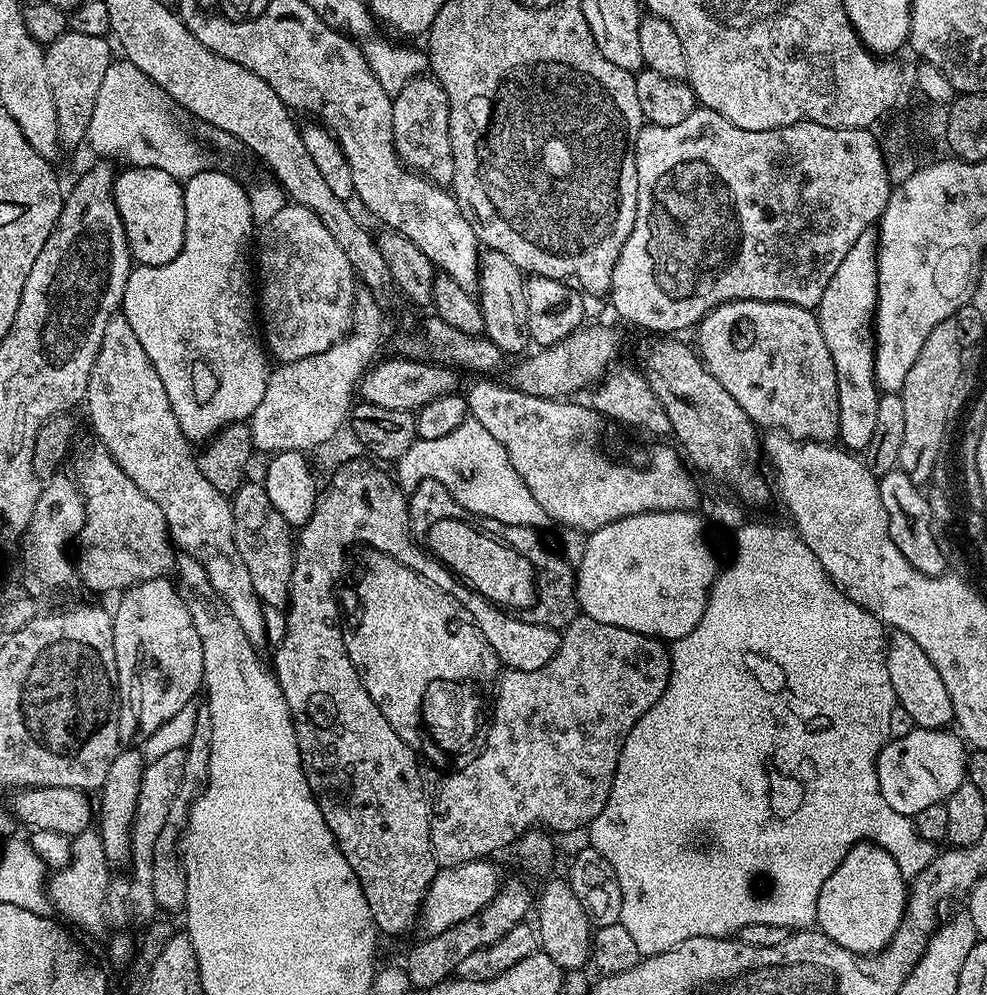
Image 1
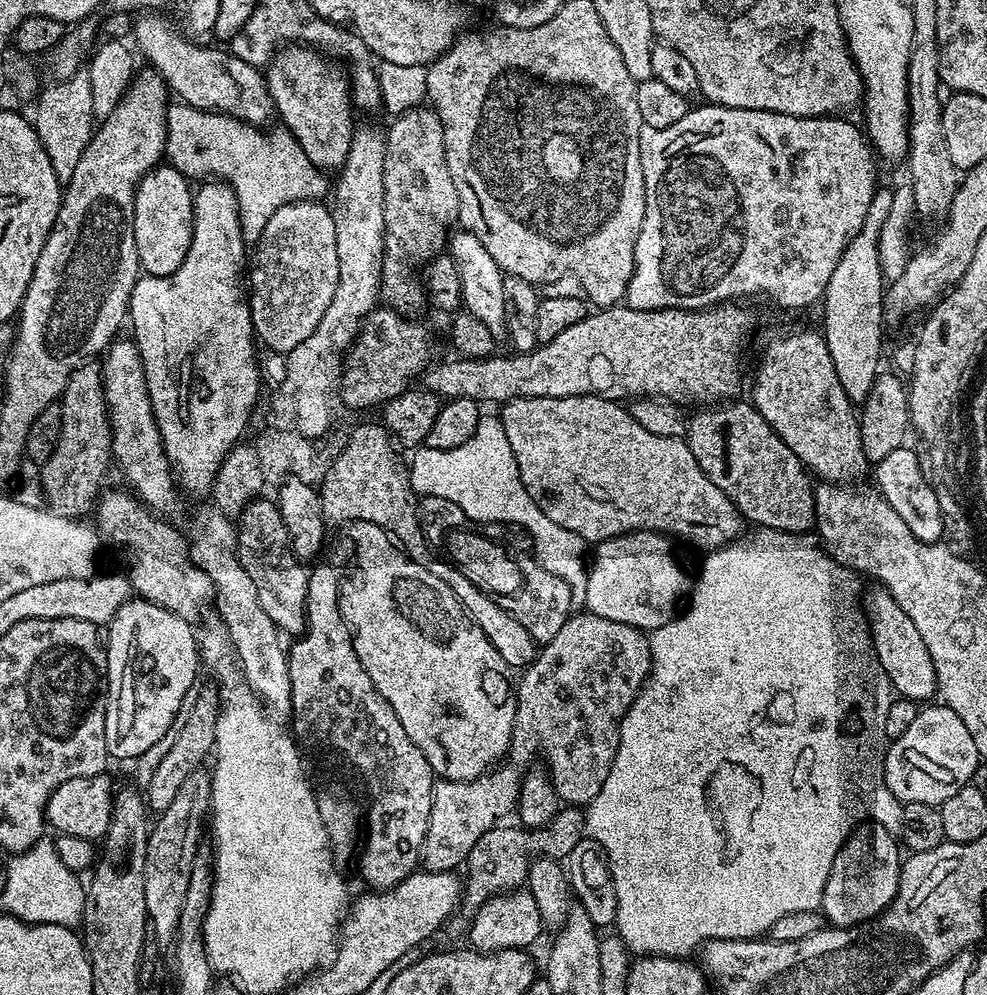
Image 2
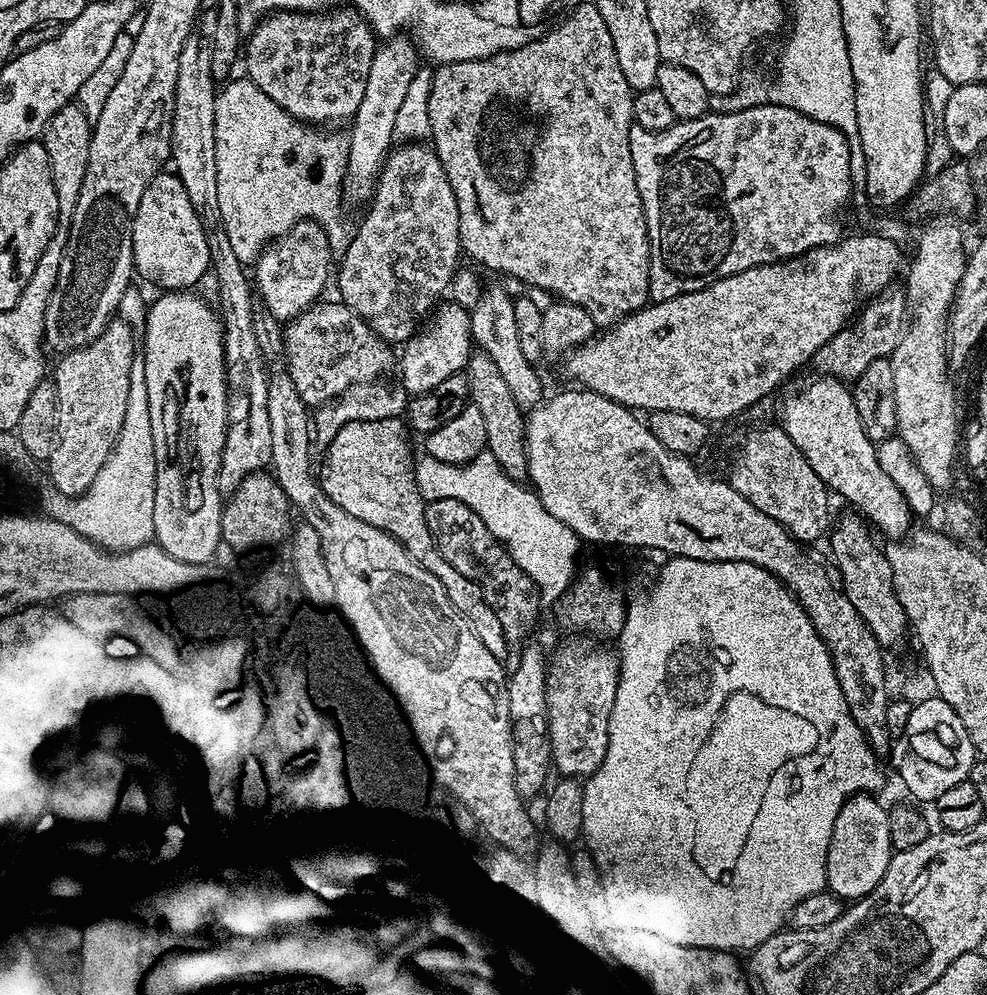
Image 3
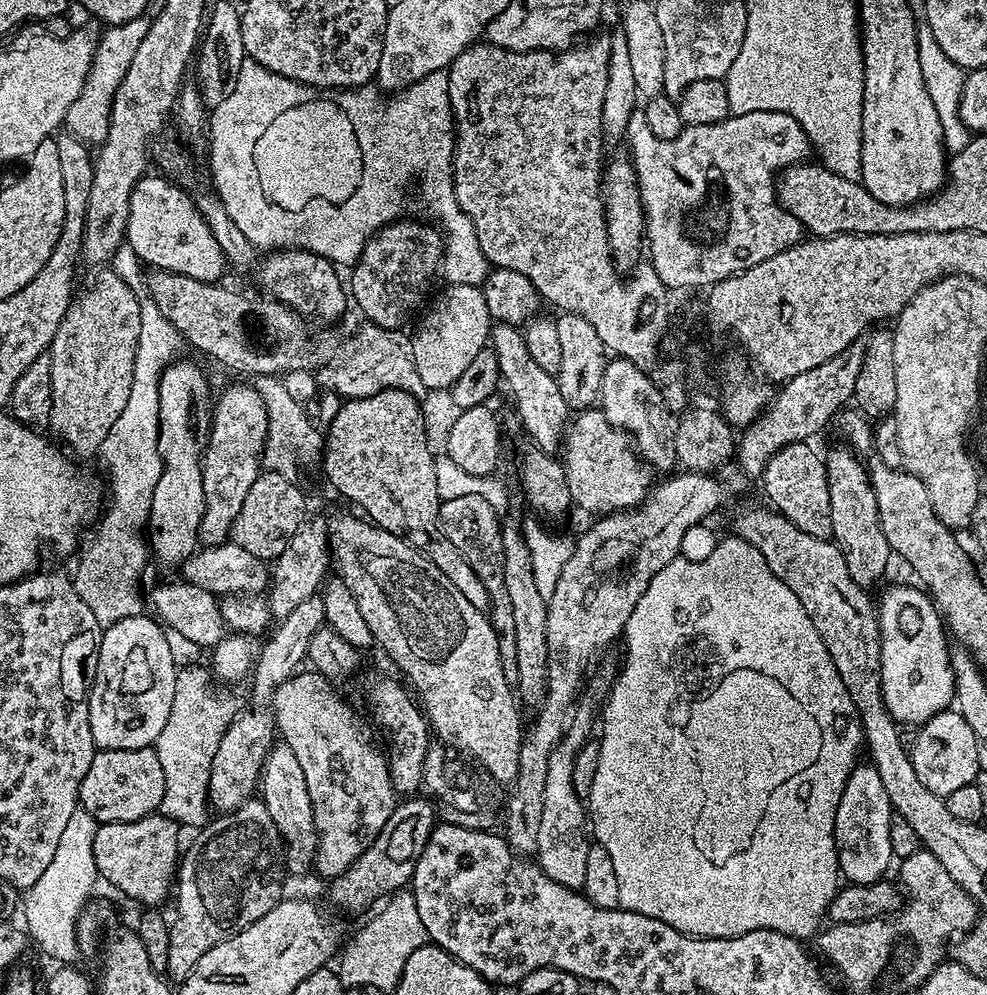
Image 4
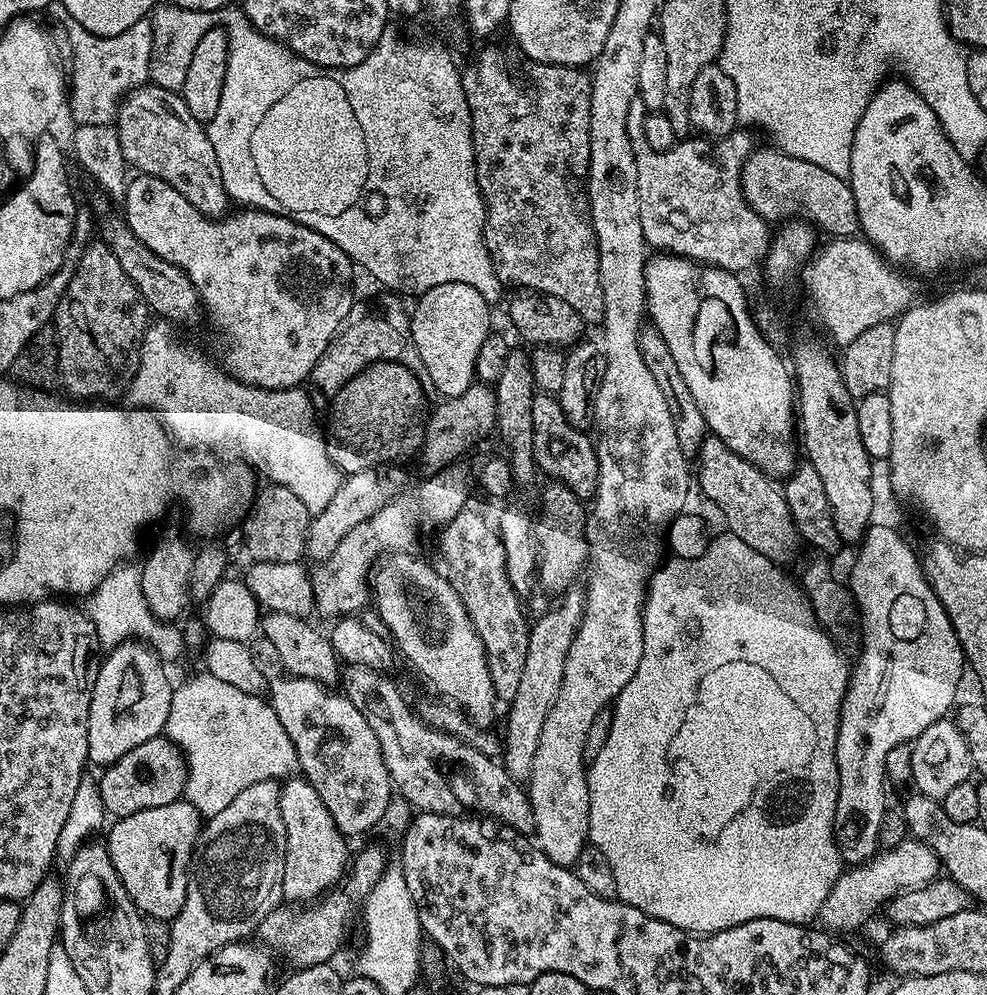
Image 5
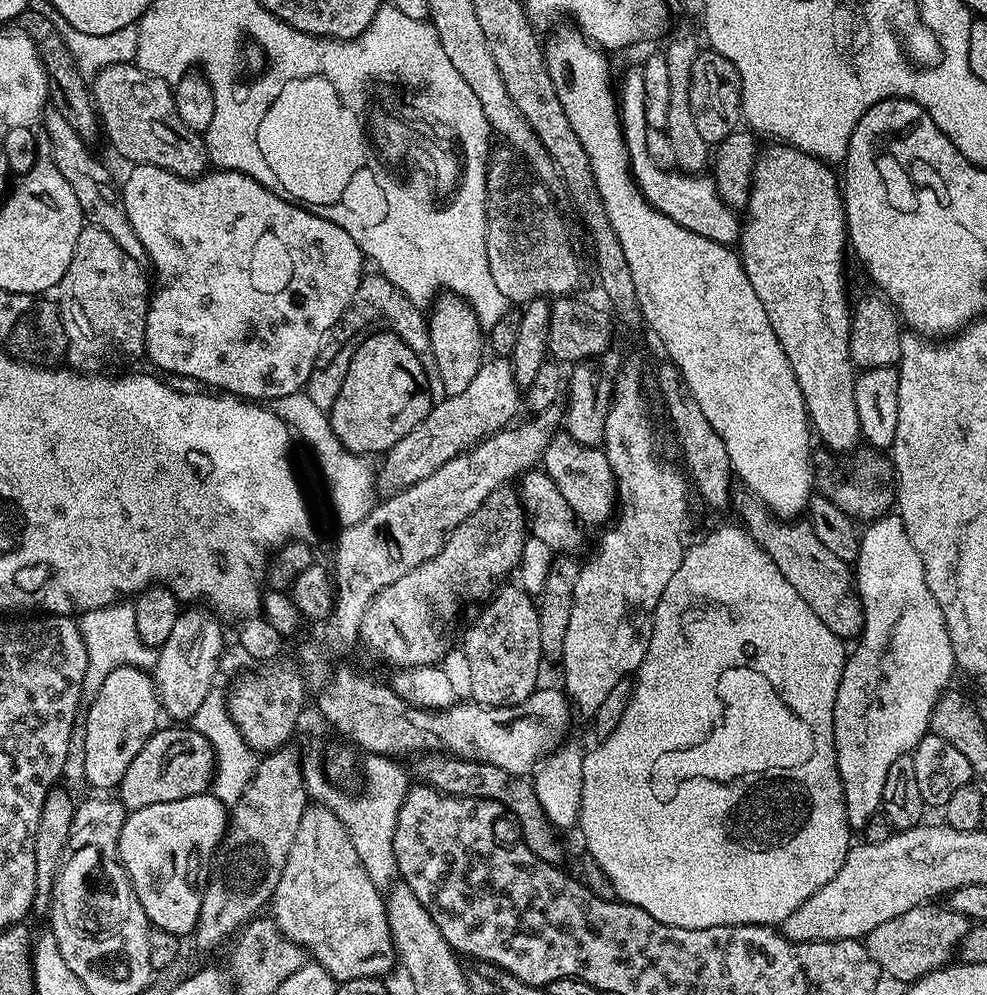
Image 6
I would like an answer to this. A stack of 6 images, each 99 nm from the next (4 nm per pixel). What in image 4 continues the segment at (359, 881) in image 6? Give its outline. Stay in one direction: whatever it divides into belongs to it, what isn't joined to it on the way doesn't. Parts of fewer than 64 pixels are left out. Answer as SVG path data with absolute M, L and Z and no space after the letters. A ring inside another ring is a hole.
M277 743L264 760L264 771L260 774L258 792L266 810L270 810L270 818L274 818L286 852L288 848L289 870L304 872L307 868L311 869L317 848L314 812L311 809L310 795L301 764L298 762L297 755L286 743Z

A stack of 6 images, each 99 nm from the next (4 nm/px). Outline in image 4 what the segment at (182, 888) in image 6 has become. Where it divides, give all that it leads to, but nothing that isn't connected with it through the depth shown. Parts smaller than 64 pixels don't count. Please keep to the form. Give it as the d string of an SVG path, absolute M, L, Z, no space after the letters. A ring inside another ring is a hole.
M161 814L134 822L99 825L90 836L99 879L109 880L122 895L144 904L140 906L160 906L167 896L169 899L178 876L178 861L182 855L180 832L180 824Z

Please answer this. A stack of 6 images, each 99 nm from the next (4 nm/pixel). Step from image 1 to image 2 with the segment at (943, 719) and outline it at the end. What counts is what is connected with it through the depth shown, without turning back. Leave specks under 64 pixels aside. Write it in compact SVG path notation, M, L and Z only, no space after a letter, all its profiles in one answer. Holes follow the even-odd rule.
M875 587L865 594L862 611L864 619L868 621L868 633L872 636L876 661L880 663L880 668L891 682L893 689L903 699L917 702L931 701L938 692L934 658L930 658L930 650L926 650L926 642L922 642L922 634L918 634L914 622L910 622L910 614L906 614L906 610L902 610L902 606L894 602L887 588Z

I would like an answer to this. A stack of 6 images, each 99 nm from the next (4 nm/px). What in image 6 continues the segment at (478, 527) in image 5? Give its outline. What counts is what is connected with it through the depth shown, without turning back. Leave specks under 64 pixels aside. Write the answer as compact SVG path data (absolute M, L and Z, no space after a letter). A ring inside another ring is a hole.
M501 583L491 593L490 599L483 605L485 608L469 622L464 632L464 656L468 659L468 672L472 675L471 699L486 706L514 706L535 692L538 687L536 675L540 672L540 660L544 656L538 634L536 600L528 597L518 585L507 583Z

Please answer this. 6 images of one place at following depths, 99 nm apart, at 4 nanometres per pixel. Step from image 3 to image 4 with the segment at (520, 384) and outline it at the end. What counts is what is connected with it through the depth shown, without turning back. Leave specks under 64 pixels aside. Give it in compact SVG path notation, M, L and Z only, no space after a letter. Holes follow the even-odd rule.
M495 323L491 327L490 347L498 358L500 377L514 395L518 416L532 438L531 443L543 452L557 453L562 444L563 430L570 420L570 410L563 401L555 376L541 369L531 357L523 333L517 327Z

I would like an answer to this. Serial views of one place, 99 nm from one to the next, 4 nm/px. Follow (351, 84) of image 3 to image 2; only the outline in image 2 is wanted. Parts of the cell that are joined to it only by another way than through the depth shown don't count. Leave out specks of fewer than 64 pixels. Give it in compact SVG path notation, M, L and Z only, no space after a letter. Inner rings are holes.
M285 46L266 65L266 79L275 115L278 120L280 116L281 122L284 123L281 125L296 139L298 146L302 146L302 150L314 162L316 168L339 170L350 154L352 133L356 131L358 124L357 121L352 121L354 105L350 77L339 63L331 64L327 59L331 60L323 51L312 46Z

